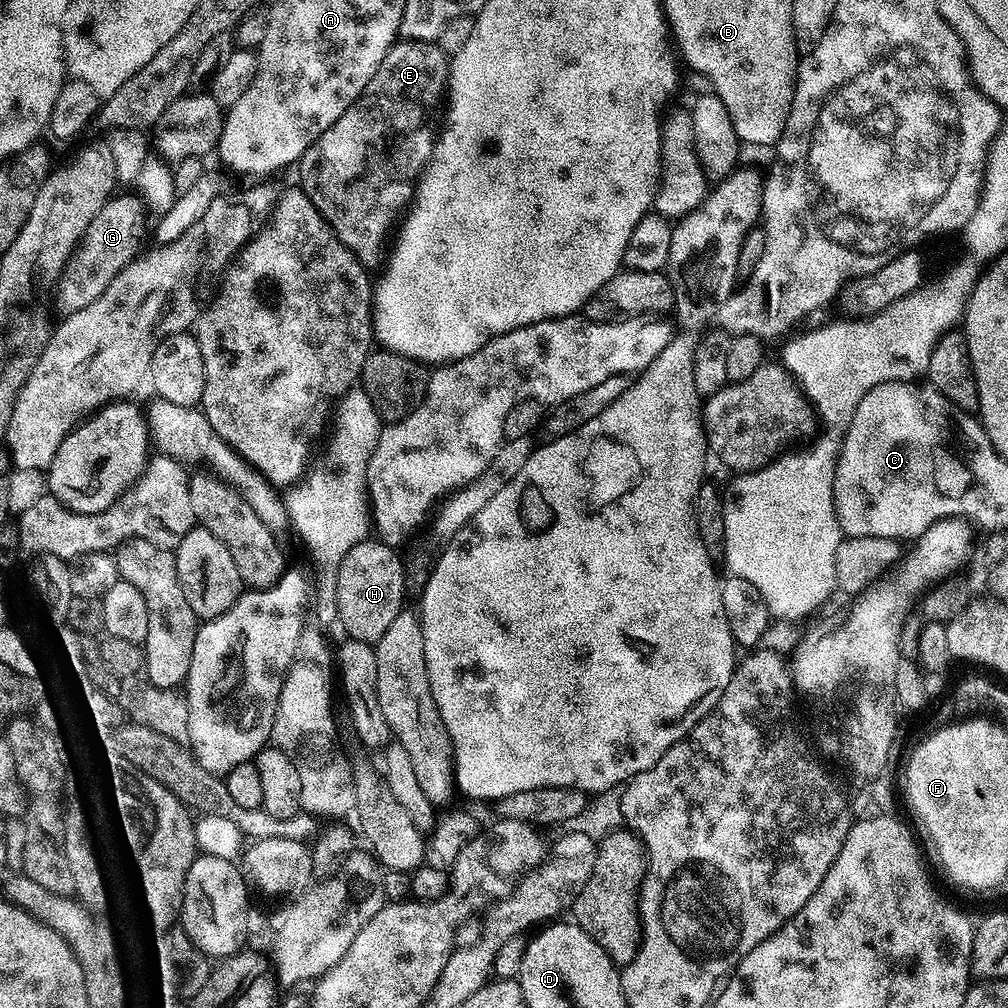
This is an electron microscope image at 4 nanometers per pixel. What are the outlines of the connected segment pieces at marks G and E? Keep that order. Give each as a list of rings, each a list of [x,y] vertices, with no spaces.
[[[140,194],[120,195],[113,195],[98,214],[98,218],[94,218],[80,247],[73,253],[72,259],[64,268],[64,274],[58,285],[58,304],[61,304],[67,313],[82,310],[90,306],[90,302],[98,299],[106,290],[106,286],[110,286],[110,282],[118,278],[121,270],[132,263],[139,253],[136,251],[140,248],[140,239],[147,232],[149,235],[150,209],[144,197]]]
[[[405,39],[401,42],[394,43],[392,49],[386,54],[386,58],[382,58],[382,62],[378,66],[374,78],[370,78],[370,82],[366,82],[366,90],[362,90],[362,94],[346,110],[346,114],[342,114],[342,118],[338,118],[338,122],[334,122],[334,126],[330,126],[325,130],[325,132],[304,151],[304,155],[301,156],[298,161],[298,169],[300,168],[299,187],[304,189],[304,192],[310,198],[310,202],[314,202],[314,206],[322,214],[324,221],[332,227],[336,237],[338,237],[339,240],[360,259],[360,263],[369,270],[375,270],[380,263],[380,267],[385,263],[386,248],[384,252],[384,243],[388,240],[388,231],[390,231],[392,227],[394,227],[393,229],[397,227],[398,221],[405,215],[409,205],[413,203],[418,181],[420,177],[423,176],[424,169],[428,167],[428,161],[432,158],[433,150],[436,149],[438,143],[438,123],[436,124],[436,115],[438,115],[439,112],[441,115],[442,109],[446,104],[446,93],[449,91],[449,67],[449,53],[443,52],[439,43],[431,40]]]

